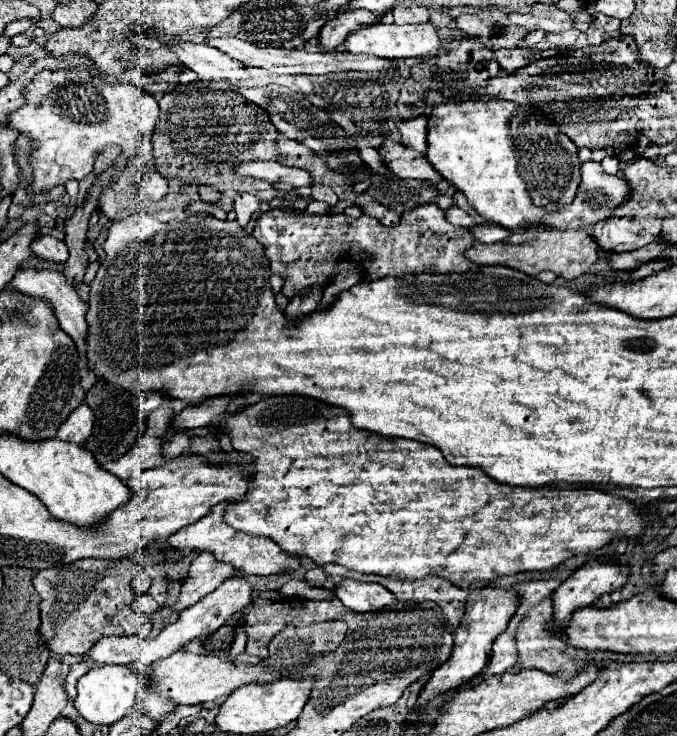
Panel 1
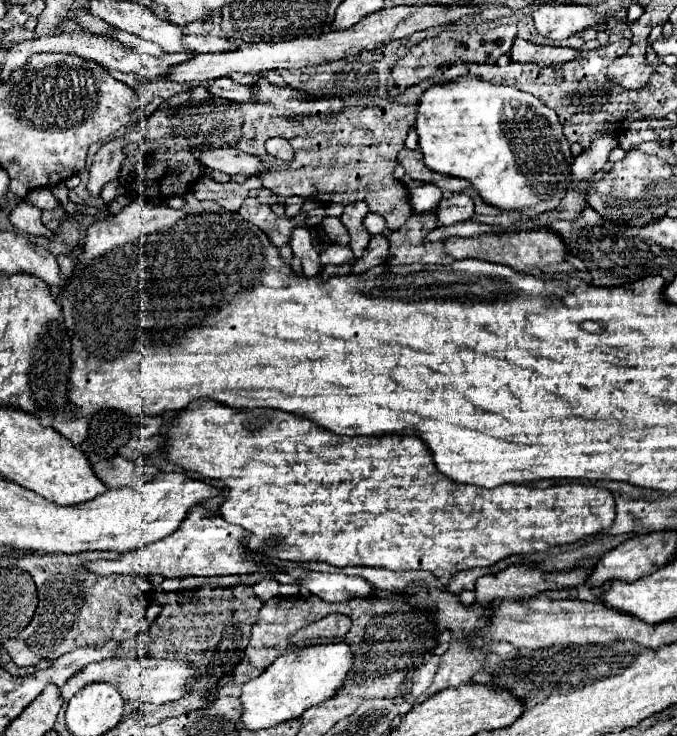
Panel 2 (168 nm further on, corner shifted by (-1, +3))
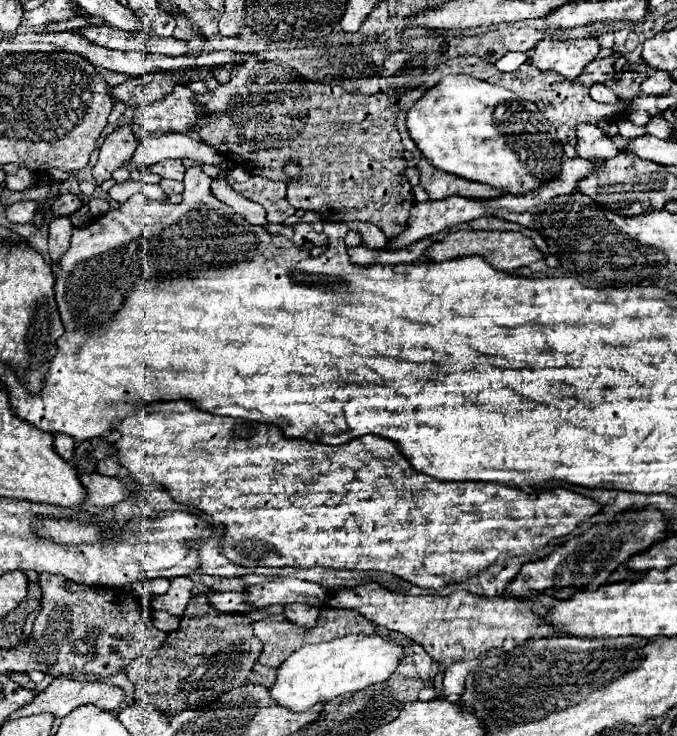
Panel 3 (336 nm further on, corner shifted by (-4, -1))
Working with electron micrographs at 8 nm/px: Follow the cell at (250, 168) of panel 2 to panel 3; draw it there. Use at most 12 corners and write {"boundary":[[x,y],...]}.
{"boundary":[[187,134],[149,136],[139,142],[129,166],[113,172],[127,182],[131,170],[165,158],[231,168],[229,158]]}

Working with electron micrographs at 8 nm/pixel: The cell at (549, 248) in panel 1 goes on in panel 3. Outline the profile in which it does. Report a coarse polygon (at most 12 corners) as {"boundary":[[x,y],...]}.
{"boundary":[[453,230],[433,262],[477,254],[509,274],[543,260],[521,232]]}

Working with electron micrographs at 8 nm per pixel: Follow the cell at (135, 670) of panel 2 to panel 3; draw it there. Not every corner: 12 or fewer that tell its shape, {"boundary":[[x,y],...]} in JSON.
{"boundary":[[59,676],[17,716],[65,718],[81,704],[117,710],[119,686]]}

